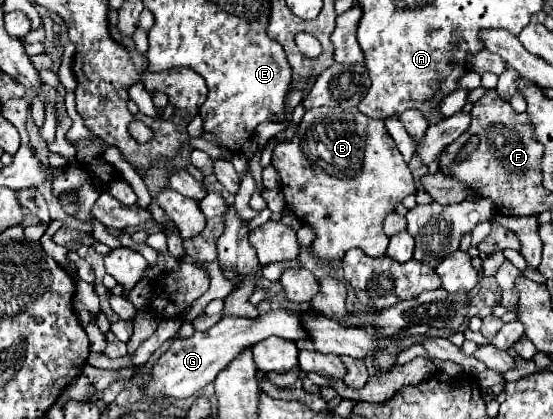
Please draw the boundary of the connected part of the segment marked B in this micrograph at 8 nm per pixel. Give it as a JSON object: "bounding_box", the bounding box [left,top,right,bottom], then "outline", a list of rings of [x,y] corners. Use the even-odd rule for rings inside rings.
{"bounding_box":[272,107,416,259],"outline":[[[342,107],[308,109],[298,125],[298,133],[292,143],[280,143],[274,147],[272,165],[282,177],[282,193],[288,209],[306,225],[316,231],[312,253],[320,259],[342,259],[348,249],[362,249],[370,257],[386,253],[388,237],[382,231],[382,221],[394,207],[416,191],[412,171],[408,169],[394,139],[388,135],[384,121],[368,119],[364,113]]]}

